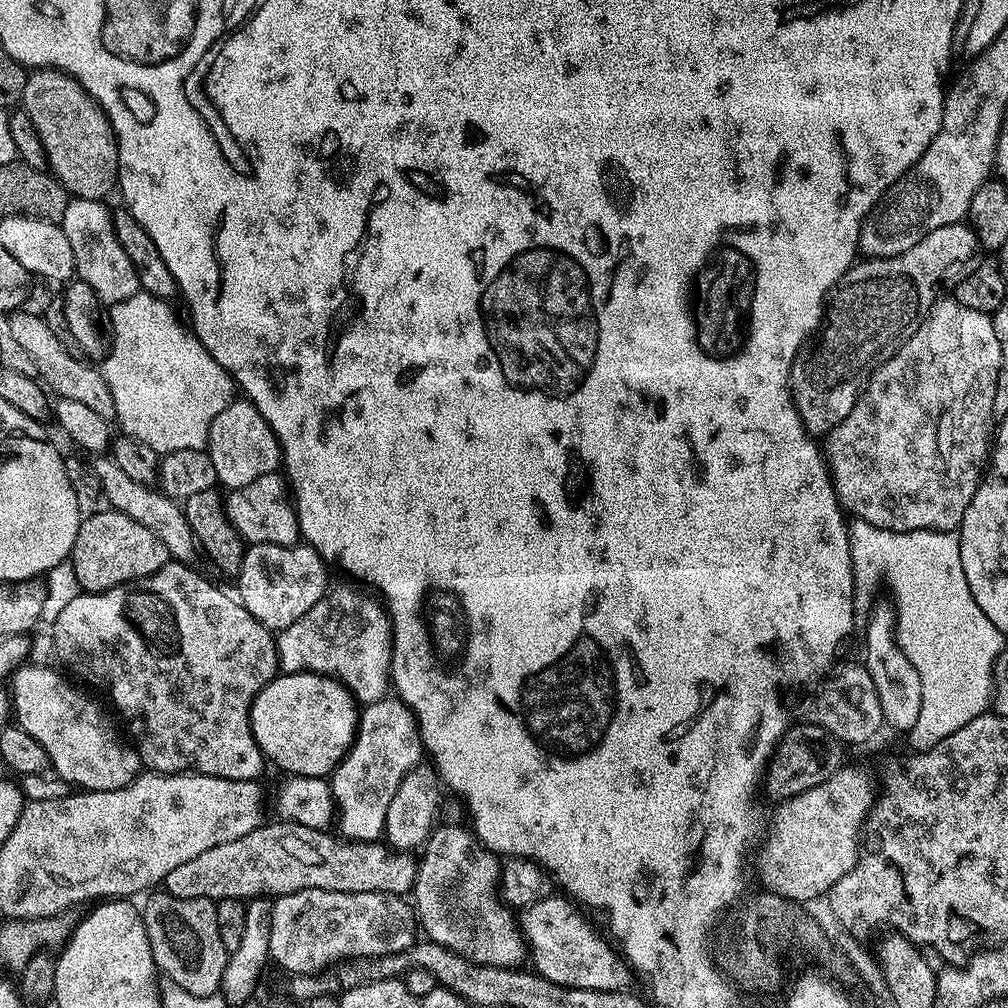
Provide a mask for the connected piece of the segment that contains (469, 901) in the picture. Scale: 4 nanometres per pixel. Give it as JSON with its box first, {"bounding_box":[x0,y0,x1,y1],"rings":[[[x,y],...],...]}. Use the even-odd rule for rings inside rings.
{"bounding_box":[414,824,526,968],"rings":[[[444,824],[432,829],[418,856],[414,911],[429,941],[446,946],[475,964],[516,968],[526,960],[526,941],[513,909],[498,899],[501,857],[485,848],[467,827]]]}

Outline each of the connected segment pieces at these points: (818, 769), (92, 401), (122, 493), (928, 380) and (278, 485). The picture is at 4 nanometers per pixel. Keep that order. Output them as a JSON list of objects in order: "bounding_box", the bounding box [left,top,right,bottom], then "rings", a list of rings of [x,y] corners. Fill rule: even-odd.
[{"bounding_box":[762,722,845,802],"rings":[[[809,722],[801,728],[791,727],[784,733],[772,759],[768,762],[762,781],[763,791],[768,791],[772,802],[783,802],[806,790],[814,790],[814,786],[822,786],[822,782],[830,779],[839,768],[845,767],[844,752],[845,745],[818,723]]]},{"bounding_box":[6,310,116,421],"rings":[[[21,310],[11,313],[9,320],[12,321],[6,324],[6,328],[25,347],[26,354],[30,354],[30,358],[34,358],[39,379],[53,393],[56,391],[55,395],[57,397],[70,398],[74,402],[82,402],[87,408],[94,410],[94,414],[102,414],[104,420],[111,421],[116,414],[114,398],[106,386],[101,369],[85,362],[79,355],[76,355],[77,357],[71,356],[64,349],[65,341],[56,336],[54,330],[50,330],[50,326],[44,321],[43,315],[36,313],[35,316],[34,313],[28,311]]]},{"bounding_box":[92,454,198,562],"rings":[[[100,454],[95,457],[92,464],[92,472],[96,475],[96,480],[100,483],[100,488],[104,491],[104,496],[108,499],[109,509],[126,514],[134,518],[134,522],[142,522],[150,534],[154,534],[166,546],[169,557],[176,562],[192,562],[196,552],[198,556],[198,545],[196,536],[190,530],[190,522],[186,518],[183,507],[172,497],[164,495],[163,492],[147,484],[134,482],[134,478],[122,471],[112,460],[111,455]]]},{"bounding_box":[826,298,1000,532],"rings":[[[954,298],[937,299],[925,320],[921,320],[916,333],[889,360],[884,361],[873,372],[864,391],[860,393],[854,410],[850,410],[850,414],[846,414],[842,423],[834,426],[834,430],[826,437],[828,471],[832,474],[832,485],[845,513],[849,517],[870,522],[870,526],[885,528],[891,532],[917,532],[918,530],[956,532],[966,514],[966,506],[970,506],[970,498],[974,498],[990,460],[990,449],[994,444],[992,411],[1000,366],[998,334],[994,334],[991,315],[987,312],[970,310],[970,306],[962,306]]]},{"bounding_box":[223,472,301,546],"rings":[[[271,472],[262,478],[254,478],[254,482],[233,488],[227,495],[223,501],[224,511],[241,540],[248,544],[290,546],[301,539],[300,528],[296,525],[296,509],[283,475]]]}]

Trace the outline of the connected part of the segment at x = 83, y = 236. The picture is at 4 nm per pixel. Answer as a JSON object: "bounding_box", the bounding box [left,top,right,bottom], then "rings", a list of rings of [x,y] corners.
{"bounding_box":[59,199,141,306],"rings":[[[69,199],[59,225],[70,242],[70,250],[74,252],[75,275],[86,282],[90,290],[94,290],[101,305],[111,306],[141,291],[141,286],[130,258],[126,258],[126,250],[122,250],[118,238],[112,232],[110,208],[106,205],[98,200]]]}

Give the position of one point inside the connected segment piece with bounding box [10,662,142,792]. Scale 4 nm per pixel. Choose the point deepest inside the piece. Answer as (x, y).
(83, 748)

